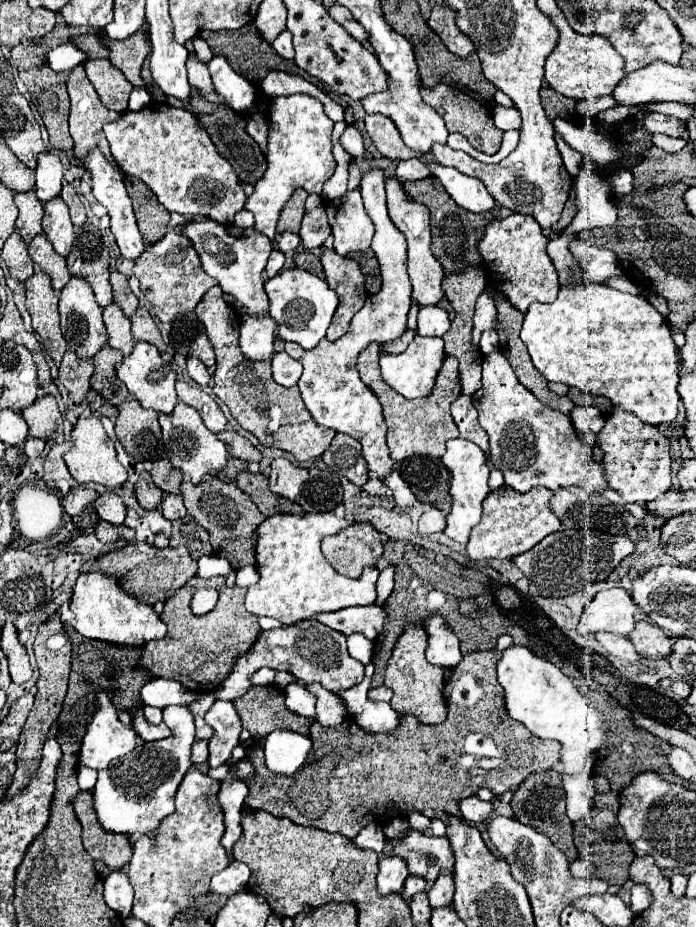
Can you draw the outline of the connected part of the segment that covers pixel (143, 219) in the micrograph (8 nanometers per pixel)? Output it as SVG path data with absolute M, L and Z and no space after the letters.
M126 178L126 188L132 198L138 228L146 244L156 244L168 228L170 212L158 202L154 192L138 178Z

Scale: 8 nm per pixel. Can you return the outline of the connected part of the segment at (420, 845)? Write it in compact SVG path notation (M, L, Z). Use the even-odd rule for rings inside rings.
M410 828L404 838L384 840L388 856L400 856L406 860L410 876L420 876L428 884L434 884L440 870L452 870L454 858L448 838L426 836L420 830Z

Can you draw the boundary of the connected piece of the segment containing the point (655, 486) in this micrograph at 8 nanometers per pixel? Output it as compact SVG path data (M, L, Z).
M612 406L604 416L604 428L596 434L596 444L604 458L604 480L614 488L626 502L650 502L666 492L670 484L670 452L668 438L660 434L656 426L638 420L632 412Z

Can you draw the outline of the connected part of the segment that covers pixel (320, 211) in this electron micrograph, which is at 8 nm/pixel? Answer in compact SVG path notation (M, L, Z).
M320 204L314 210L306 212L304 220L302 220L302 230L300 230L300 238L302 238L302 246L306 250L318 248L326 242L326 238L330 236L330 224L326 213L326 206Z

